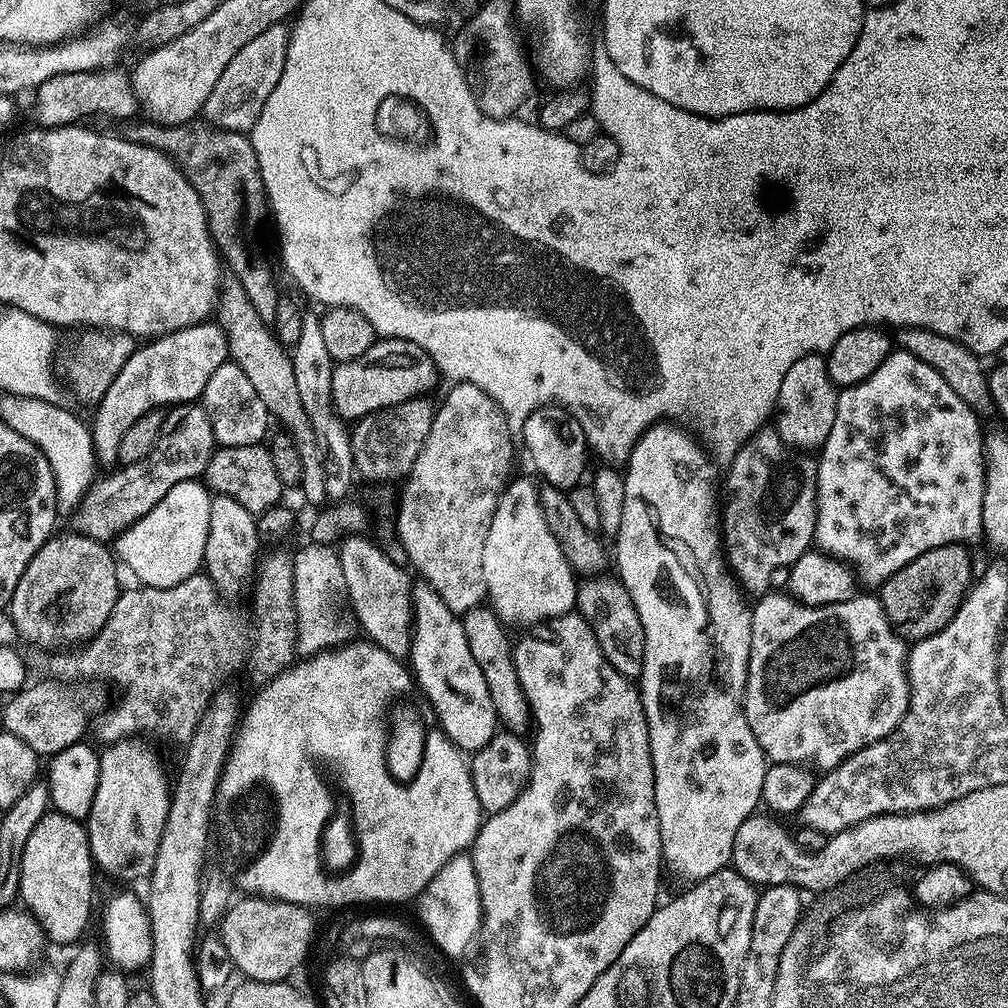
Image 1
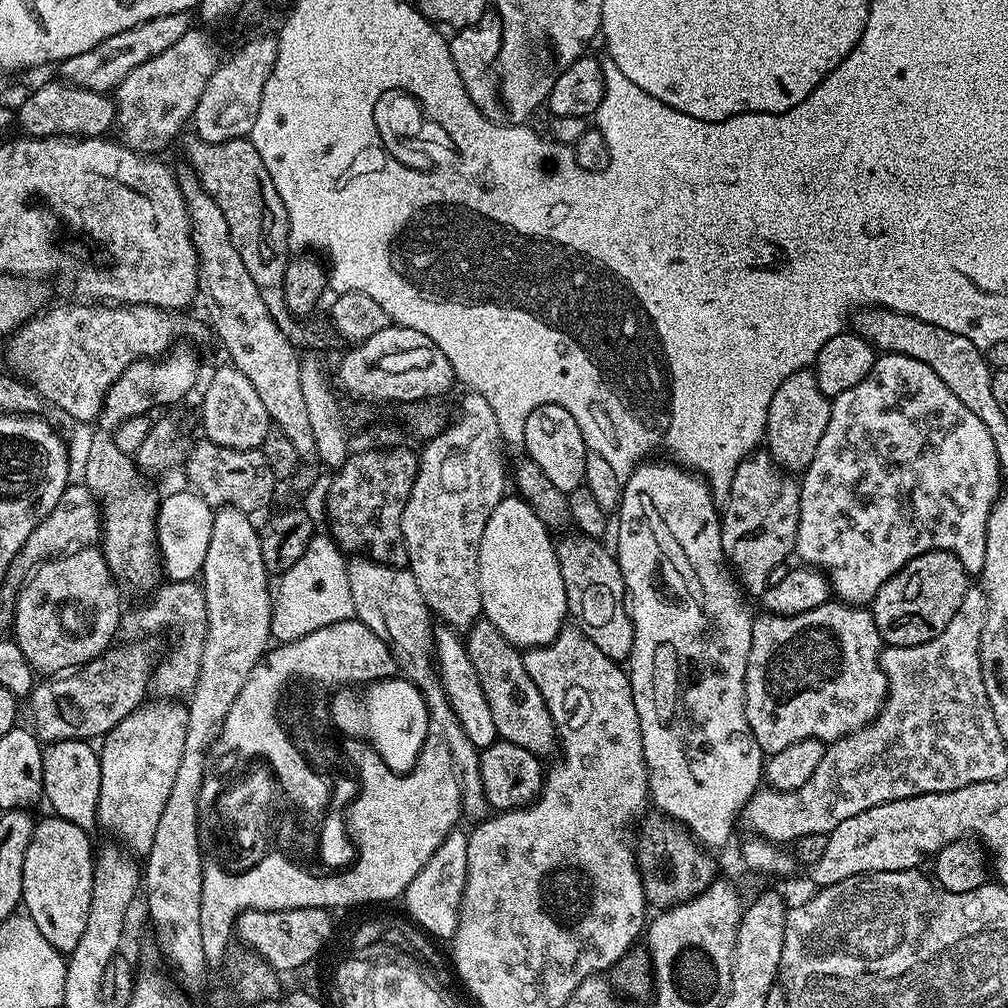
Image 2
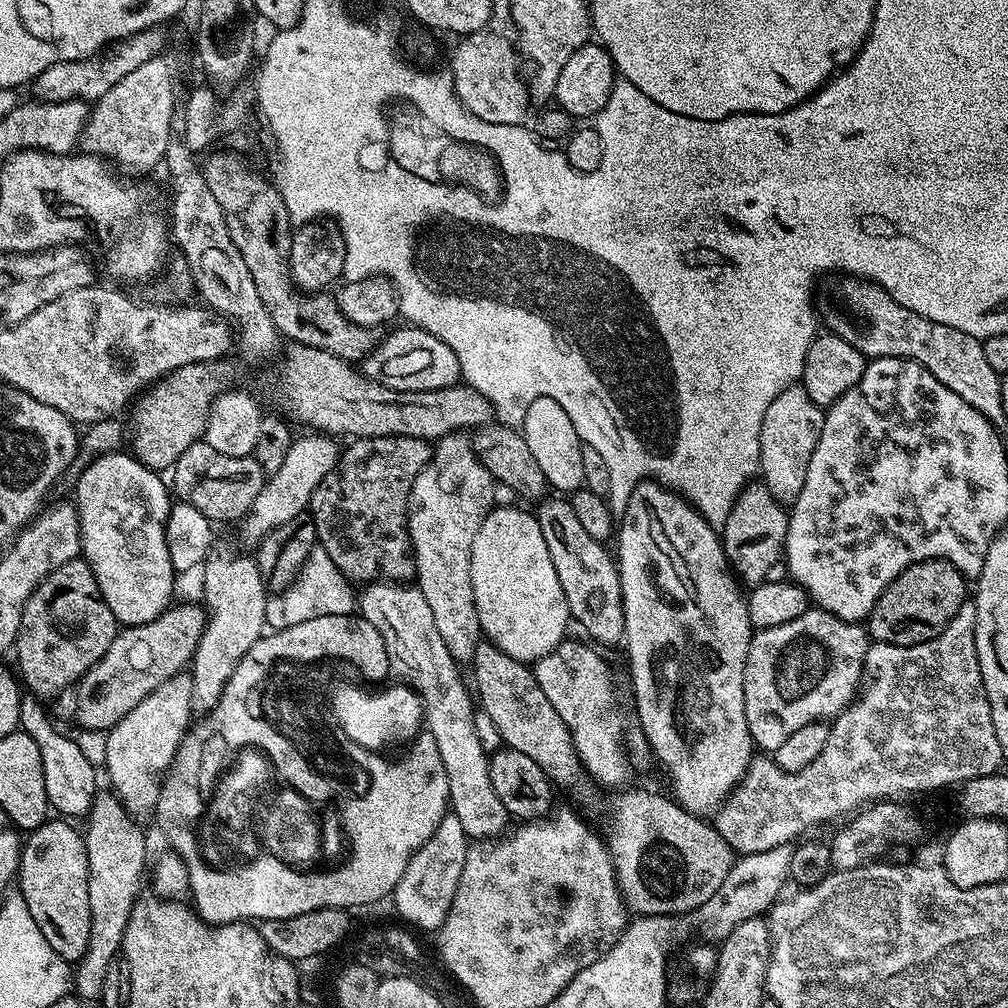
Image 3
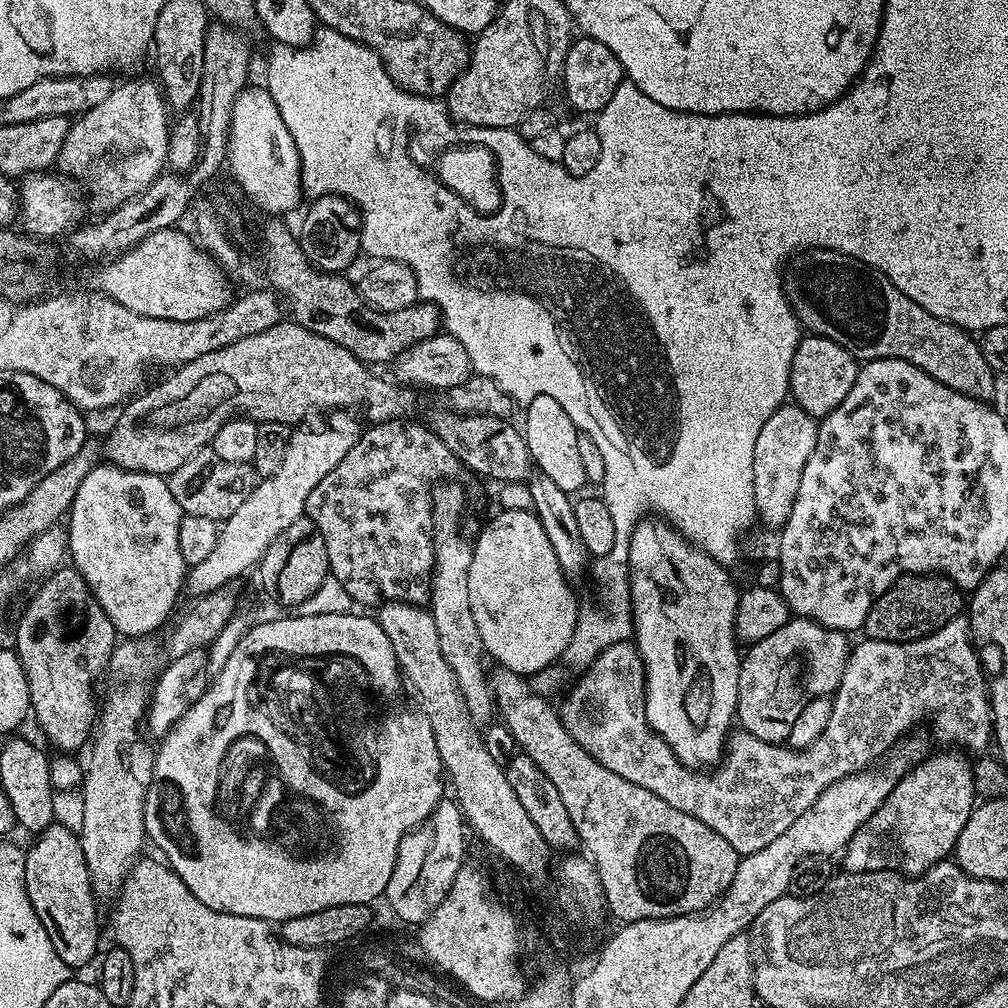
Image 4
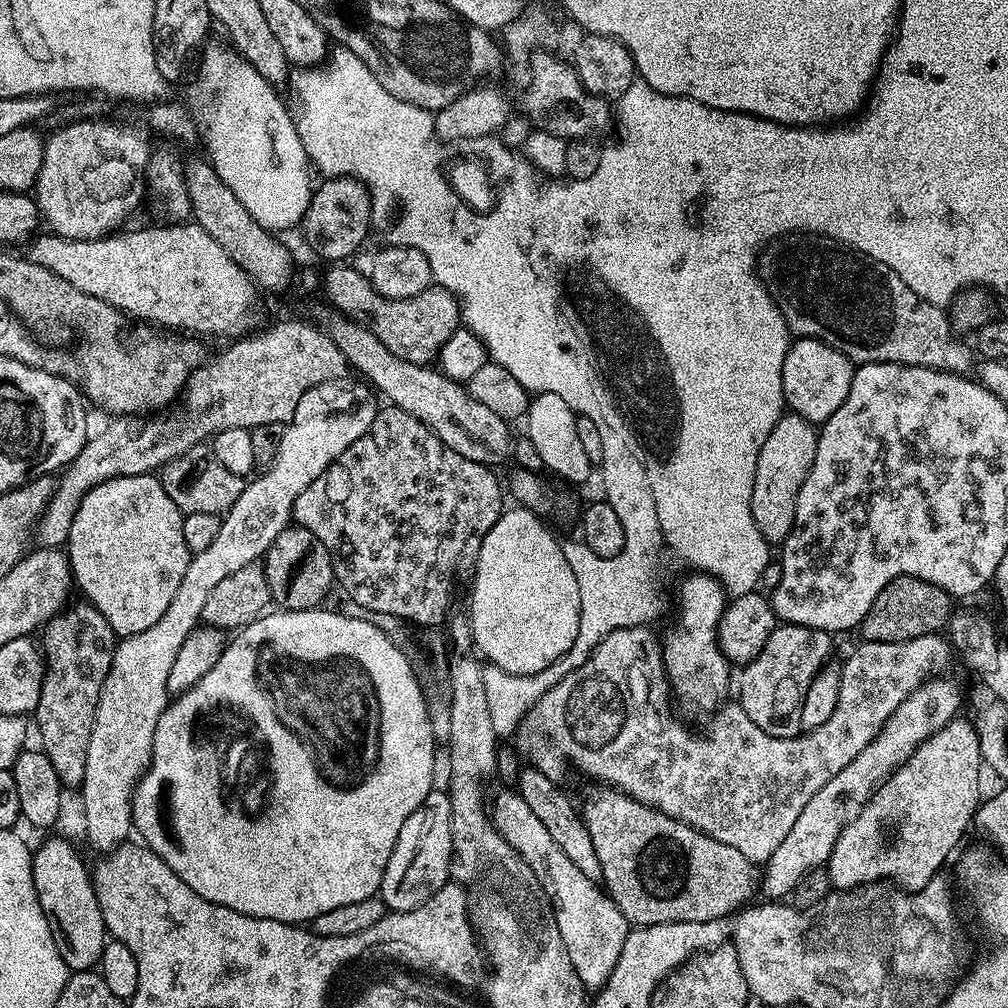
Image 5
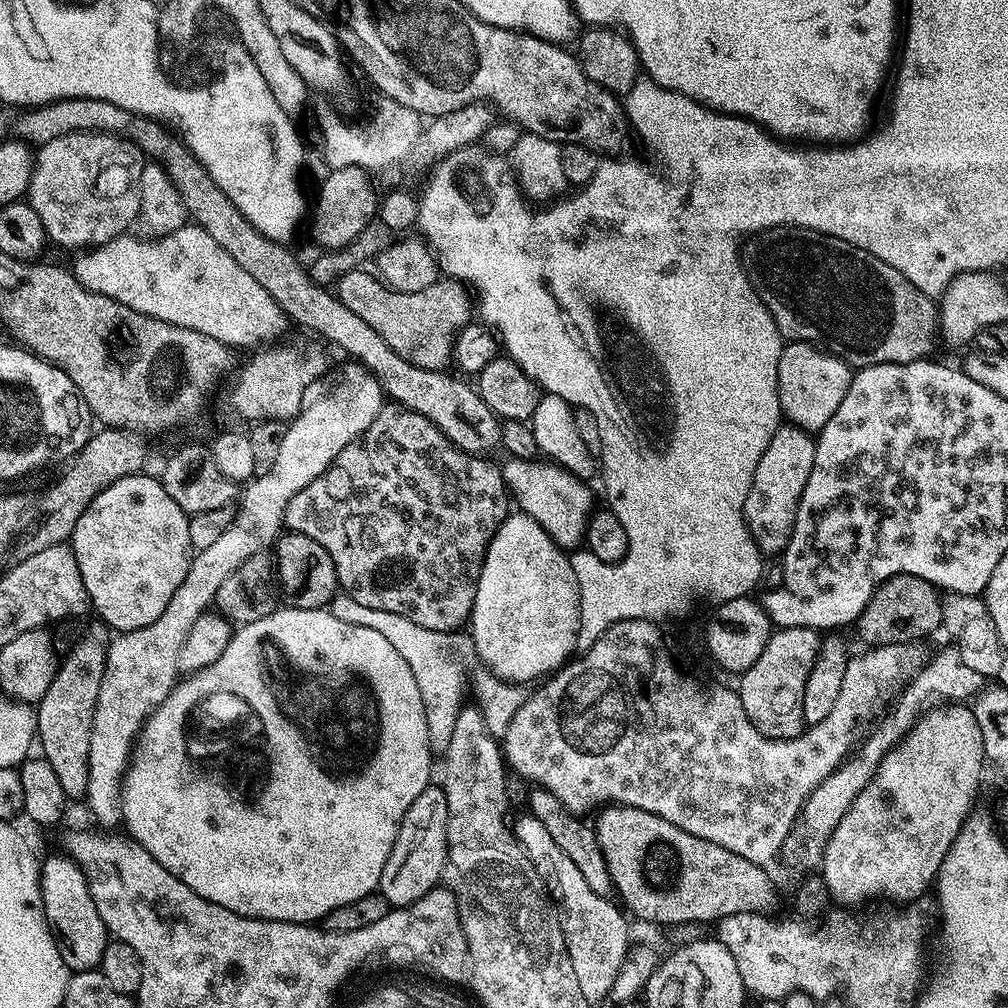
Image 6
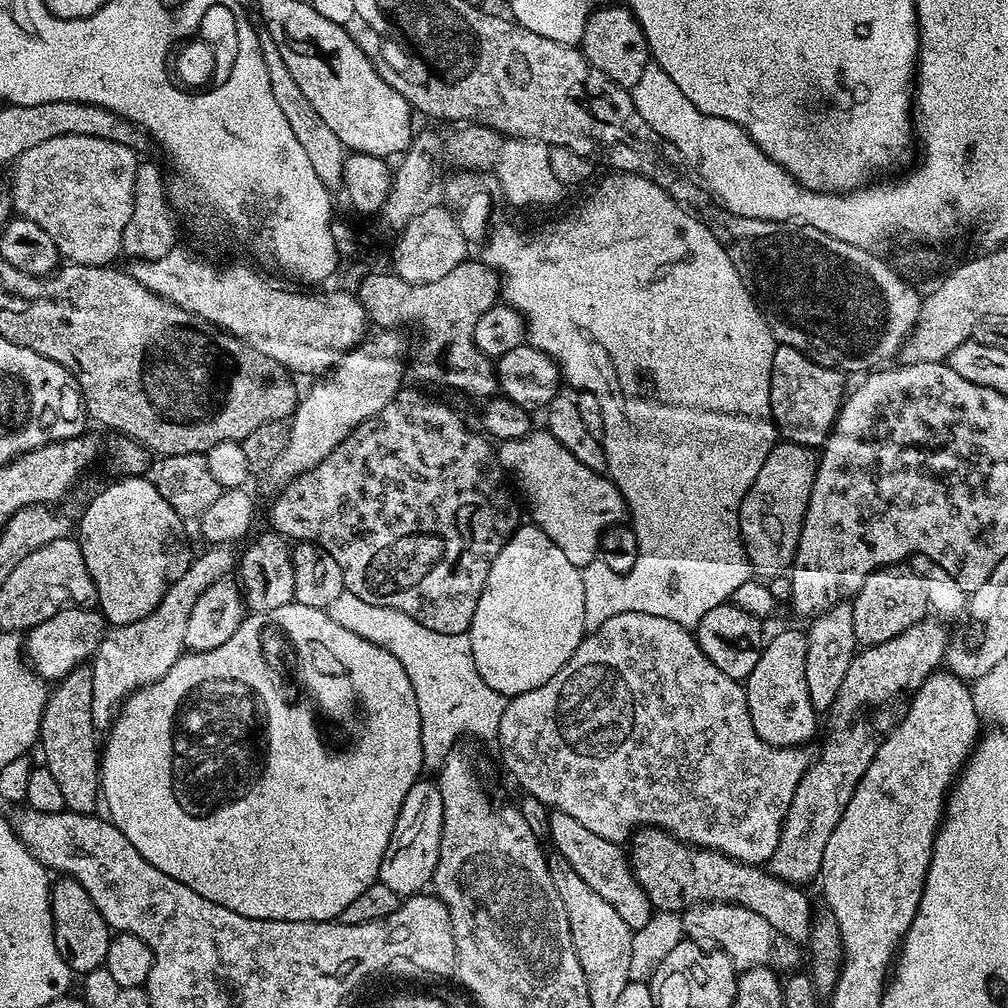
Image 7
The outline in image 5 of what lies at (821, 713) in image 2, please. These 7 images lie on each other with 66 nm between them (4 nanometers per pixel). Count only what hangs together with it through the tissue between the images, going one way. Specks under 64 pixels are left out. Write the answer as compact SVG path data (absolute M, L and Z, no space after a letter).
M781 623L766 638L766 646L750 663L743 665L738 703L750 714L750 722L758 730L778 738L801 735L802 702L810 682L824 667L832 652L833 637L817 628Z

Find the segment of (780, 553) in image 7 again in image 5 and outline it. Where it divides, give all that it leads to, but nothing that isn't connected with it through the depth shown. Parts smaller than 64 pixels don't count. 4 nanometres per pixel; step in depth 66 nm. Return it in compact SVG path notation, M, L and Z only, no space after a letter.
M785 414L780 417L774 430L770 430L766 442L762 442L754 474L752 517L754 526L758 526L762 538L769 545L783 545L784 539L792 533L796 521L798 490L802 490L802 482L806 482L806 474L810 474L810 466L816 453L817 435L817 429L809 420L795 414Z

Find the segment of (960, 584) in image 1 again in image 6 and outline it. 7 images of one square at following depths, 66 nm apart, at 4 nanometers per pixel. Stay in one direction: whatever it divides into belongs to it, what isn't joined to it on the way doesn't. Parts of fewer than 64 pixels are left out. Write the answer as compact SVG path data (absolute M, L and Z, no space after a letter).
M892 576L874 590L870 602L866 602L860 619L854 625L855 631L860 631L861 638L866 642L865 645L874 648L890 648L901 646L900 644L912 644L915 640L930 635L935 628L937 630L941 627L943 618L941 599L941 593L935 584L926 582L917 576Z

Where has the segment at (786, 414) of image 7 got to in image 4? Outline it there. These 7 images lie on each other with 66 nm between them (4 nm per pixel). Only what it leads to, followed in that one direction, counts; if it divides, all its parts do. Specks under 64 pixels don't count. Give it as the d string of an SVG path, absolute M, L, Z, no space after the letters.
M801 335L800 344L794 352L794 362L790 366L788 390L791 399L811 416L817 418L826 417L838 407L842 402L842 398L846 398L846 394L850 394L850 386L854 386L860 370L861 365L858 363L856 357L850 354L850 350L838 346L838 342L834 342L825 336Z

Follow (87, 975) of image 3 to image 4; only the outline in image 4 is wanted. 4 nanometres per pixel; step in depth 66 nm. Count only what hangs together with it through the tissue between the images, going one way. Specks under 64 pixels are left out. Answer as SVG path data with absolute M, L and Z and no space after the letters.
M120 686L124 688L116 688L108 697L103 697L102 700L102 711L98 716L98 735L91 741L90 749L92 748L92 761L86 764L83 769L83 781L82 791L84 790L84 801L81 802L80 808L84 811L84 817L81 818L81 828L78 828L78 835L80 838L80 845L82 846L82 854L86 854L86 866L90 870L92 875L92 892L96 895L97 901L109 902L115 901L120 894L120 887L124 884L124 879L127 878L129 870L131 870L133 864L136 863L138 857L141 855L140 852L146 848L146 837L144 835L144 796L148 793L148 788L152 785L152 777L154 775L154 769L156 767L156 753L153 745L143 744L140 741L140 728L142 732L142 725L146 720L146 713L148 711L148 701L150 699L150 692L147 687L144 686Z

